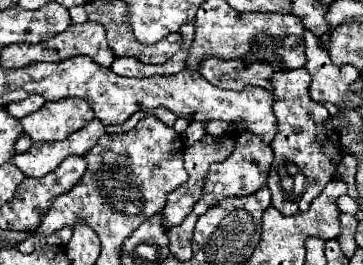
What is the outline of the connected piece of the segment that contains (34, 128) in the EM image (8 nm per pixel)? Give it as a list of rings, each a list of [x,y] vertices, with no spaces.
[[[72,97],[44,103],[42,109],[26,115],[20,123],[32,141],[62,141],[70,133],[82,129],[92,117],[94,111],[90,105]]]

